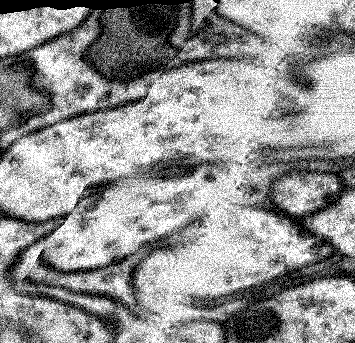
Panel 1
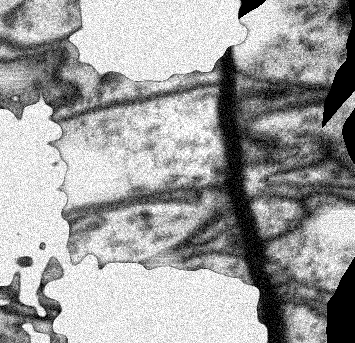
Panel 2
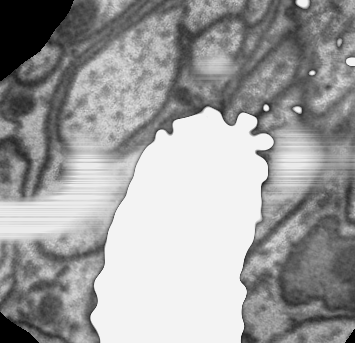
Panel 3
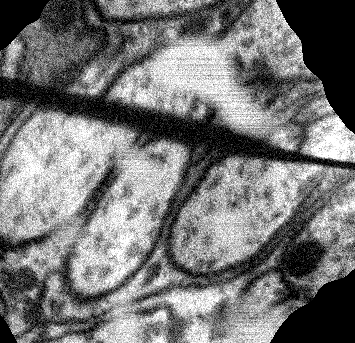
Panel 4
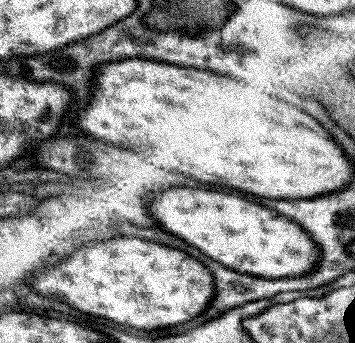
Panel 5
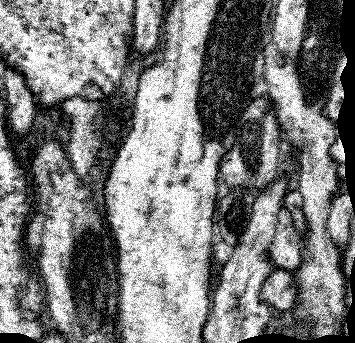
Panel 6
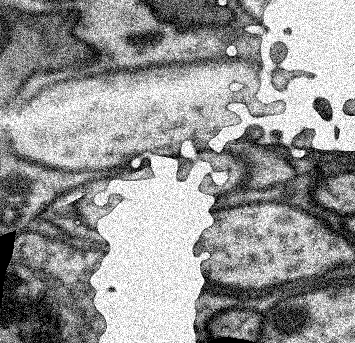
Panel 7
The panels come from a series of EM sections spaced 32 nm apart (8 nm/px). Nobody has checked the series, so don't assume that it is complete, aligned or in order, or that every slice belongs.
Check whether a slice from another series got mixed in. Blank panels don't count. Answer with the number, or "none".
6

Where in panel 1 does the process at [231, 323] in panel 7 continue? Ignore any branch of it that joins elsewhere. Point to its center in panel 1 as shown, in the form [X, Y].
[207, 339]

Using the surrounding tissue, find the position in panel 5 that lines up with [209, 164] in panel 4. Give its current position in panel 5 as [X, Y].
[135, 236]

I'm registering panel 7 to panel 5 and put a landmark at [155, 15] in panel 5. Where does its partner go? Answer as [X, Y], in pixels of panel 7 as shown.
[225, 12]

